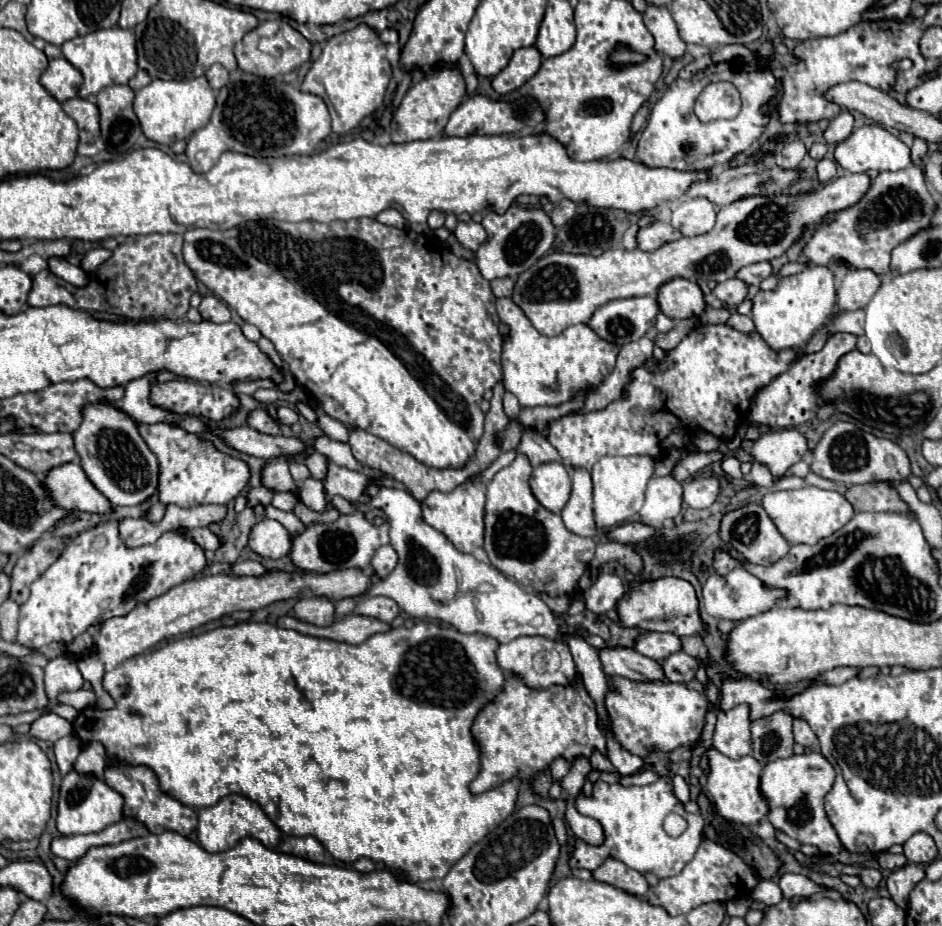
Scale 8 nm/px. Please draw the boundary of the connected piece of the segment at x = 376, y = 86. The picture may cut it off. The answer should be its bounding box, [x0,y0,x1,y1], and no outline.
[302,24,392,134]

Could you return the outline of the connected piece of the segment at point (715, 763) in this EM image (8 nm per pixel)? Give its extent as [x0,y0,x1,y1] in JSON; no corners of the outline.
[706,748,770,826]

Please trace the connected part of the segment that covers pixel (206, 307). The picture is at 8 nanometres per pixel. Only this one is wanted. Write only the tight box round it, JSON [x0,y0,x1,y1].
[198,296,230,322]

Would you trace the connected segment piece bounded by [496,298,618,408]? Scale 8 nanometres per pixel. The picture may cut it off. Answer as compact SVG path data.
M498 298L496 310L500 320L510 326L510 336L502 350L504 388L520 400L520 406L560 406L580 390L590 392L598 388L614 370L618 346L602 340L588 324L574 324L556 336L544 336L512 298Z

